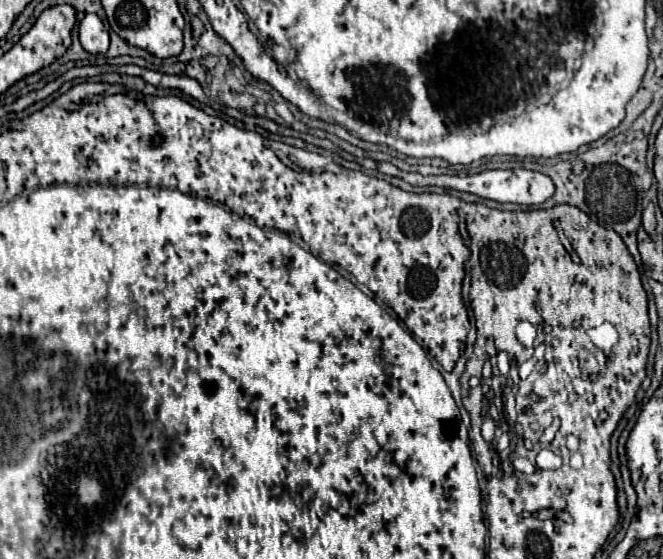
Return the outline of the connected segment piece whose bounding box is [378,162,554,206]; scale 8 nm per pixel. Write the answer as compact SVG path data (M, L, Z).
M378 162L378 170L390 176L398 176L414 186L444 186L444 188L454 188L454 190L464 190L464 192L476 192L476 196L482 198L490 198L496 202L514 202L514 204L522 204L522 206L538 206L542 202L546 202L552 194L554 194L554 182L542 174L542 172L534 172L534 170L526 170L526 168L516 168L516 170L486 170L480 174L472 174L472 176L422 176L422 174L412 174L412 172L402 172L398 170L394 164L390 162Z

